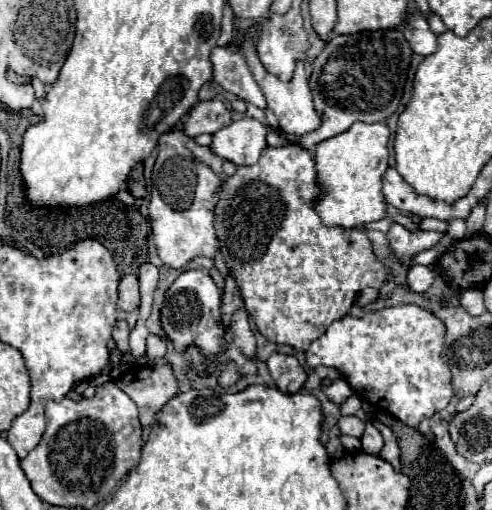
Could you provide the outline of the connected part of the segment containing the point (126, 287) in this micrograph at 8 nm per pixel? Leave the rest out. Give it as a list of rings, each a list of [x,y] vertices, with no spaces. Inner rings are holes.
[[[124,275],[118,285],[118,309],[122,311],[134,311],[140,305],[140,293],[138,293],[138,277],[136,275]]]

